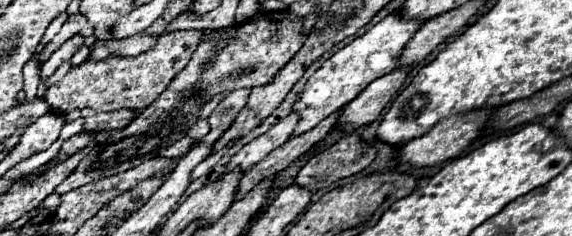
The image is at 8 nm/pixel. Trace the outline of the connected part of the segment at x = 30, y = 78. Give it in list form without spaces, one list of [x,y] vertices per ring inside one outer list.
[[[33,58],[33,60],[29,60],[29,62],[25,64],[23,76],[25,76],[25,86],[23,86],[23,90],[25,90],[25,94],[27,94],[25,100],[31,100],[31,98],[35,98],[37,86],[39,86],[39,58]]]

